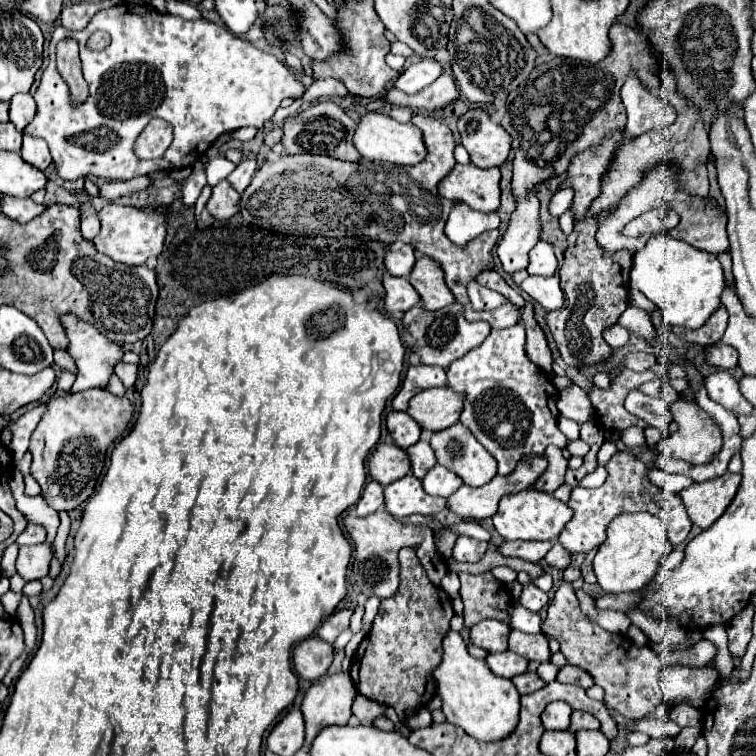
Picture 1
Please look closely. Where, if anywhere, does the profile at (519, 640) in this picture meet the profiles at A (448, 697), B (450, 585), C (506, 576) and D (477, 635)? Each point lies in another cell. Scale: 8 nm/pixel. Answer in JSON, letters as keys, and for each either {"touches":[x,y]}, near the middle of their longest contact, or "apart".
{"A":"apart","B":"apart","C":"apart","D":{"touches":[508,639]}}

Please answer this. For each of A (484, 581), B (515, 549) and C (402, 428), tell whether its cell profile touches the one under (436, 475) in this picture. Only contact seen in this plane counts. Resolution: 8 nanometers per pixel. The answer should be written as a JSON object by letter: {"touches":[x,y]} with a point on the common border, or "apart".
{"A":"apart","B":"apart","C":"apart"}

